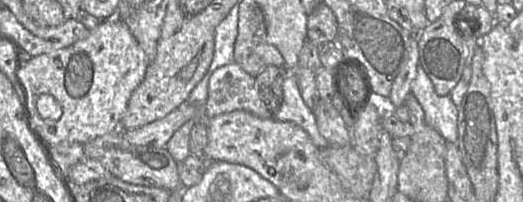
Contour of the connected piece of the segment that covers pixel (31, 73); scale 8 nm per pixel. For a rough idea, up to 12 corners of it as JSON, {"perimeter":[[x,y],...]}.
{"perimeter":[[118,18],[20,63],[51,146],[114,132],[149,61]]}

